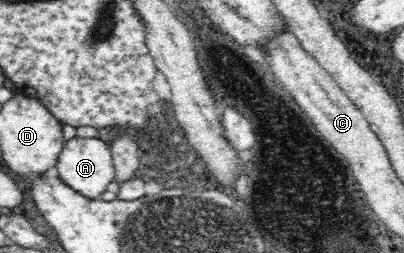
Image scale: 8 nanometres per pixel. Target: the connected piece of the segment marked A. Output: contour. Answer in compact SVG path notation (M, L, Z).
M73 137L65 141L56 162L58 177L78 194L90 200L100 199L106 192L109 183L114 179L114 162L109 146L99 137Z

